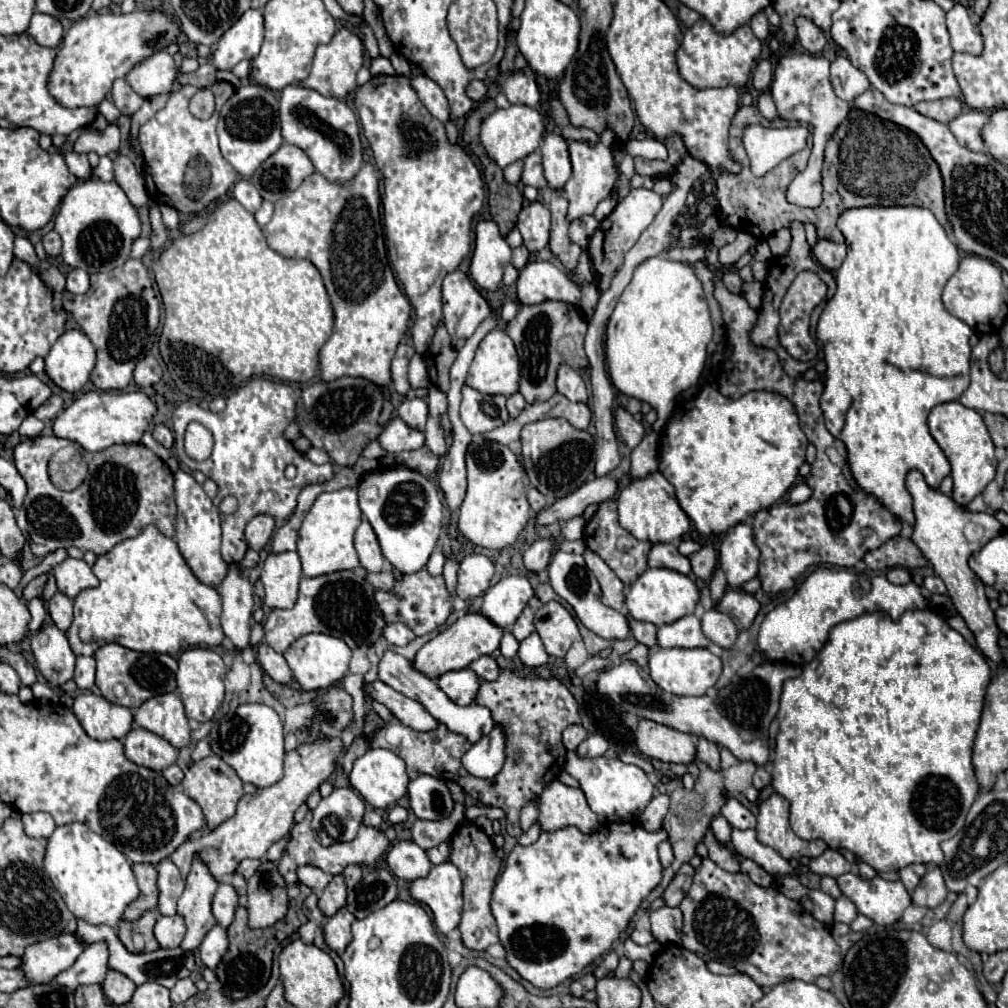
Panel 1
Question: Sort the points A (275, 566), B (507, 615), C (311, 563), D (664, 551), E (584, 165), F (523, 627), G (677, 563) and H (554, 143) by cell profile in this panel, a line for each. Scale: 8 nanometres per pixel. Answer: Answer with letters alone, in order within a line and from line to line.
A
B
C
D G
E
F
H

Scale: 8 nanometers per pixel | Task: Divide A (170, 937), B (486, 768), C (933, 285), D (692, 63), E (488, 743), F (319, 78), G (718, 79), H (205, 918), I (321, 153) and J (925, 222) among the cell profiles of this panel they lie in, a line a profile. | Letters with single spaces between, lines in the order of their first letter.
A
B E
C J
D G
F
H
I

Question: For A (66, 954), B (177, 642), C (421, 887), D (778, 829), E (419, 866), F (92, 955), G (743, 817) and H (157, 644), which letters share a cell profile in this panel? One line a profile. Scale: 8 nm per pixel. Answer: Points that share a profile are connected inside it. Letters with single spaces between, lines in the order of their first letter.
A
B H
C
D
E
F
G

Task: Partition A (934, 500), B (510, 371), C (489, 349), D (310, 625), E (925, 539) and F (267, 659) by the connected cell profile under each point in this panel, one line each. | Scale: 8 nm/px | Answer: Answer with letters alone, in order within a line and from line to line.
A E
B C
D
F

